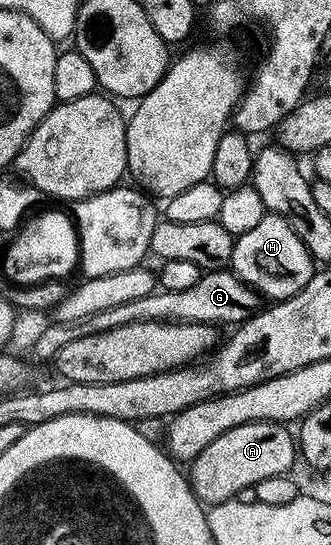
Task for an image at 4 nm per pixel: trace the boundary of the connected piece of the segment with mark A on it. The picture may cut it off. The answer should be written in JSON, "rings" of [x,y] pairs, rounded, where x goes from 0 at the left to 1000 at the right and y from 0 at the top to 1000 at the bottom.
{"rings":[[[755,774],[692,785],[631,822],[619,822],[574,850],[571,883],[589,912],[616,925],[692,921],[731,894],[773,892],[813,873],[870,868],[897,848],[897,804],[849,774]]]}

